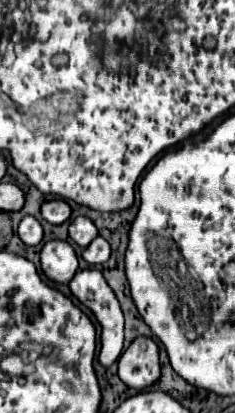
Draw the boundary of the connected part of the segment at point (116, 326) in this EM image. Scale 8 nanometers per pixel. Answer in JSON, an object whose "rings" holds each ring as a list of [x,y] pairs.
{"rings":[[[86,268],[86,270],[78,270],[76,276],[70,282],[70,290],[72,294],[86,306],[92,310],[92,314],[96,316],[96,320],[102,326],[102,334],[100,334],[100,354],[98,354],[98,362],[102,366],[112,366],[120,352],[122,352],[122,342],[124,342],[124,316],[120,310],[120,304],[114,296],[114,292],[110,290],[110,286],[106,284],[102,272],[98,268]]]}

